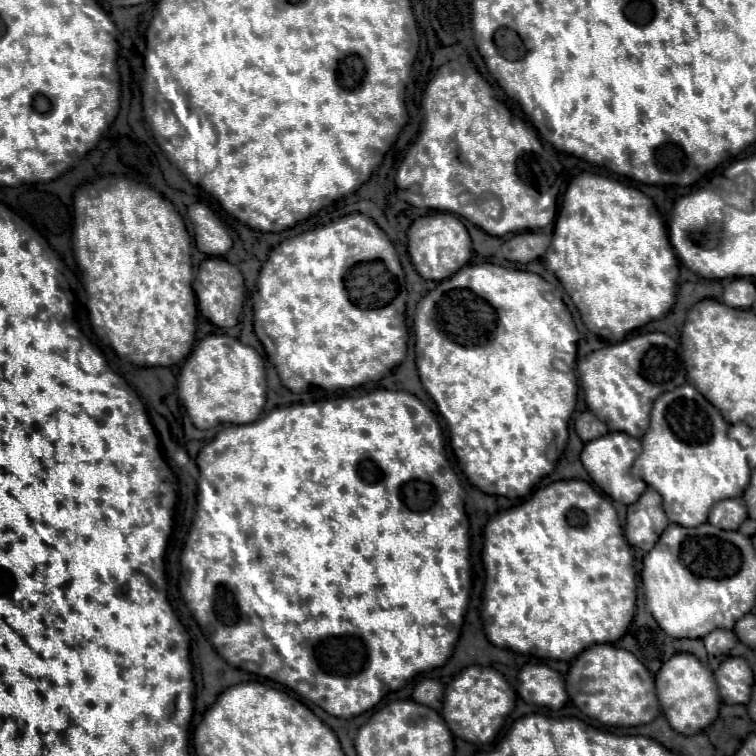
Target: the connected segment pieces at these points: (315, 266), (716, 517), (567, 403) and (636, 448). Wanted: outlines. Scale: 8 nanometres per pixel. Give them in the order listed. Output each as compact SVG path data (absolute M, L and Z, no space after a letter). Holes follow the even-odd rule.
M364 214L342 216L342 218L318 226L310 232L304 232L304 234L299 234L294 238L288 238L282 244L278 244L272 250L272 254L268 256L262 270L260 270L260 278L258 278L256 290L252 294L252 302L254 302L254 332L264 346L264 350L268 354L268 360L276 366L282 386L286 386L290 392L304 392L312 386L324 388L324 390L352 388L352 386L360 386L360 384L366 384L366 382L372 382L372 380L380 380L388 370L398 366L406 356L406 340L408 340L406 324L404 324L406 286L402 282L402 274L404 272L400 268L400 260L398 260L394 244L384 234L384 230L378 228L376 222L370 216L364 216Z
M728 498L720 500L710 508L708 522L716 528L726 530L738 530L738 526L746 520L746 504L742 498Z
M484 262L484 264L476 264L476 266L474 264L464 266L452 278L440 282L432 292L428 292L416 306L414 332L416 332L416 368L418 368L420 382L426 388L426 392L432 396L432 400L436 402L439 415L444 418L442 420L446 423L447 428L450 428L452 448L454 448L458 462L462 464L466 478L486 494L508 496L512 500L526 498L532 492L532 488L538 484L538 480L554 470L556 460L560 458L560 454L566 448L568 422L576 408L576 392L578 392L575 371L580 334L574 326L574 320L572 320L566 304L562 302L560 292L556 290L556 296L546 296L546 294L552 294L554 290L556 288L538 274L524 272L524 270L508 270L504 266ZM556 362L564 362L564 366L558 368Z
M608 432L606 436L588 442L580 454L580 460L598 488L602 488L612 500L628 506L628 504L634 504L634 500L638 500L638 496L642 496L642 492L646 490L646 482L632 474L632 464L638 452L642 452L640 440L624 432Z

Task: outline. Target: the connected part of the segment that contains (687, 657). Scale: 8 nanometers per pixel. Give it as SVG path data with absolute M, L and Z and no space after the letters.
M674 654L668 662L664 662L660 672L656 674L656 694L664 716L678 734L694 736L708 728L718 716L720 696L714 674L692 654Z

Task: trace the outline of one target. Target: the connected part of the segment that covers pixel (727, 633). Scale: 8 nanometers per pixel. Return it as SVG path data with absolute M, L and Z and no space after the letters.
M714 630L710 632L710 636L704 636L702 640L710 656L728 654L728 650L732 650L736 644L736 636L732 630Z

